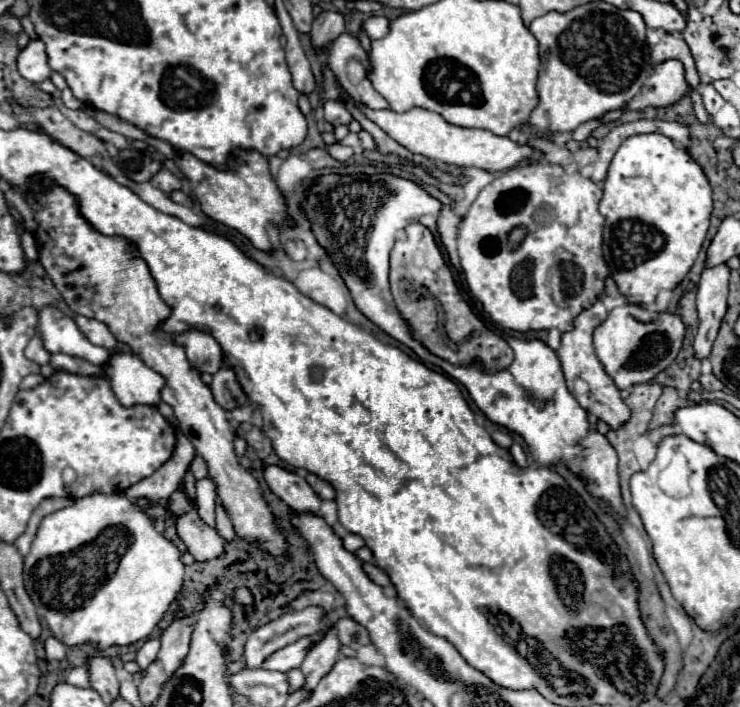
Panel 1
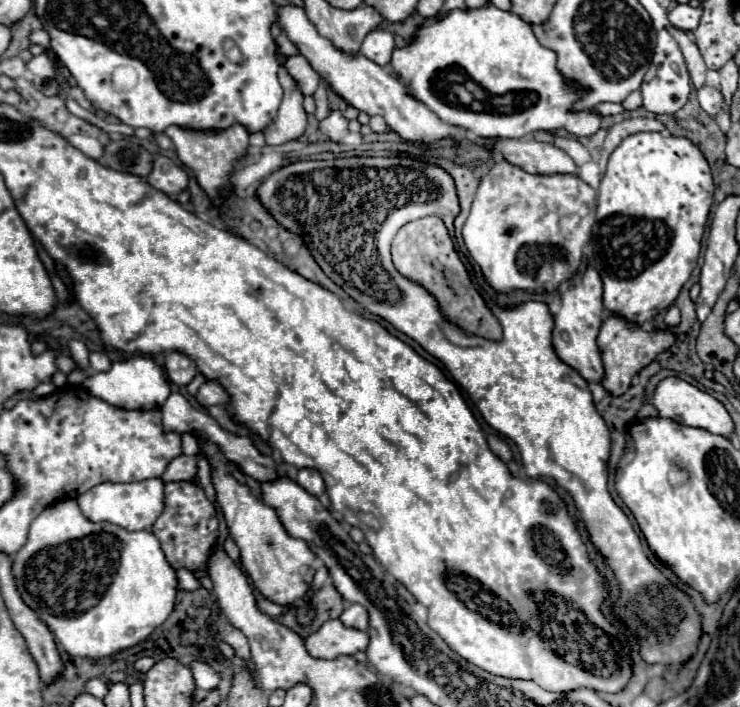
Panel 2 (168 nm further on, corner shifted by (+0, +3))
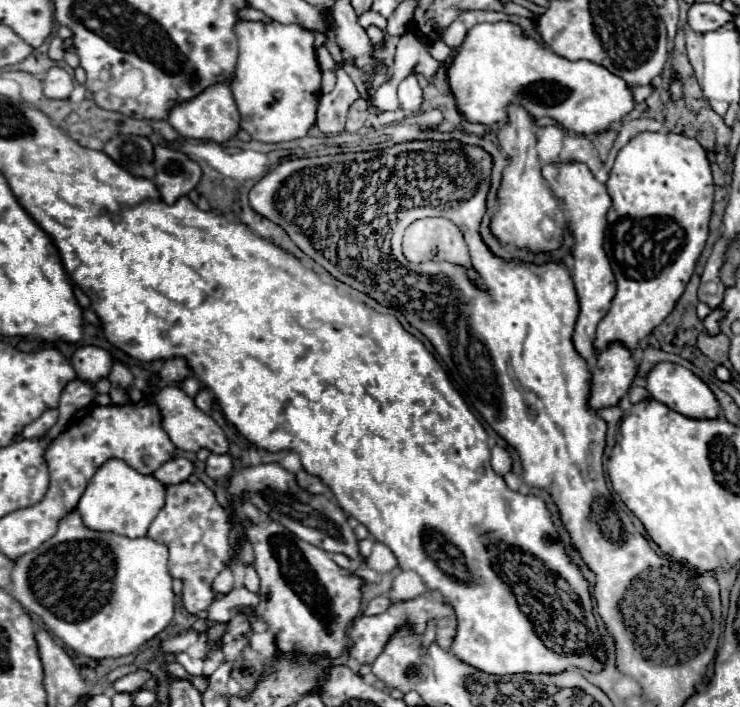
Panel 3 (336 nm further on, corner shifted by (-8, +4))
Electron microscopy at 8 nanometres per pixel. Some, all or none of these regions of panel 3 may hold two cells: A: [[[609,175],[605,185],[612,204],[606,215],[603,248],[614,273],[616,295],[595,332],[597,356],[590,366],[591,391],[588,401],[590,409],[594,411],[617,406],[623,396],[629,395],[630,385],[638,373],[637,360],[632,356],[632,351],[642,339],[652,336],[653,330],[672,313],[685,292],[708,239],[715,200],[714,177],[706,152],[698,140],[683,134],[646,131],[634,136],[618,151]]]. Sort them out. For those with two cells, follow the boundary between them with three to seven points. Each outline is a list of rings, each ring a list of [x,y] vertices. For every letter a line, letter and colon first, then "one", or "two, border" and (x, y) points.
A: two, border (631, 351), (621, 342), (615, 341), (597, 353)

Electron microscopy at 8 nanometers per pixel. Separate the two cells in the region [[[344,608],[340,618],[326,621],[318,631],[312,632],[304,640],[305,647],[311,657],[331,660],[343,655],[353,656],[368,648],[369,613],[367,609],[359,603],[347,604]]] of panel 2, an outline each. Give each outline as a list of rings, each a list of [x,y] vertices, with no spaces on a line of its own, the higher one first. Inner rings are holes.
[[[359,603],[345,605],[345,610],[340,614],[340,621],[347,627],[355,627],[362,631],[369,630],[369,613]]]
[[[338,618],[323,623],[318,631],[308,635],[304,644],[311,657],[331,660],[366,650],[369,635],[367,631],[347,627]]]

